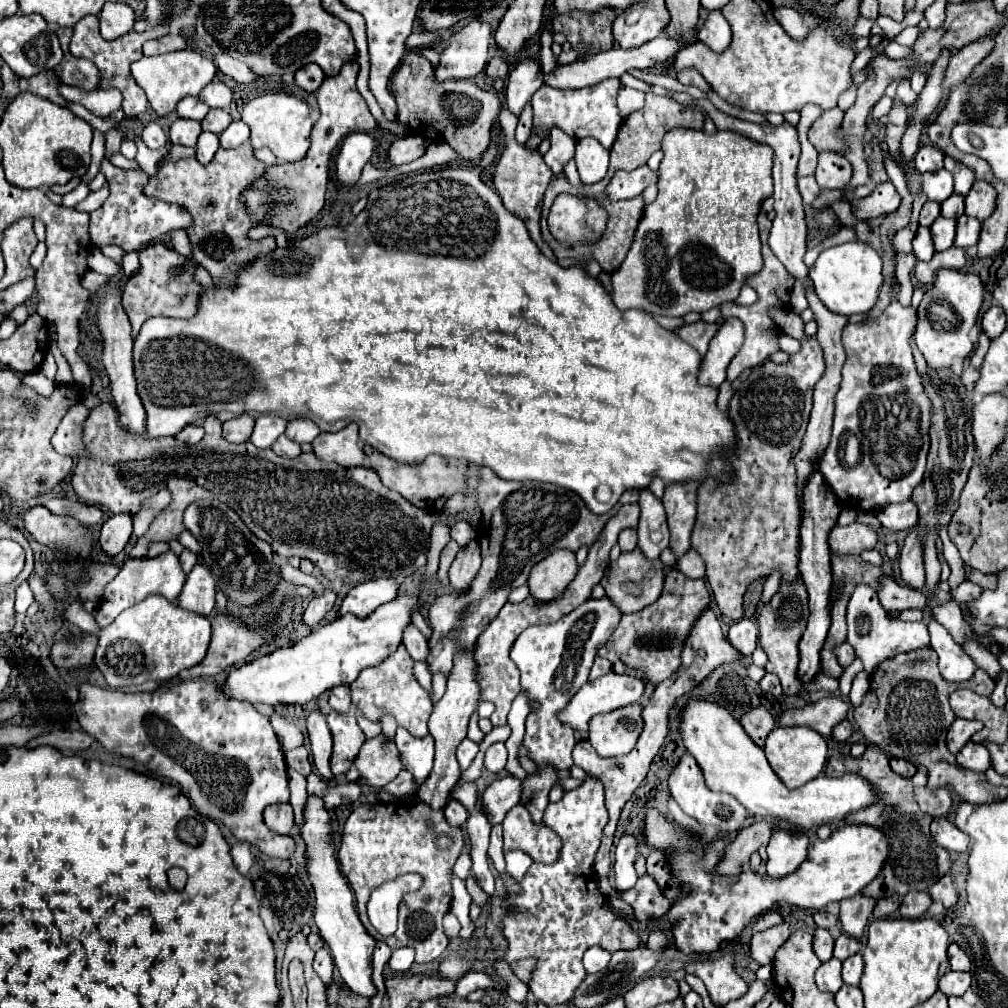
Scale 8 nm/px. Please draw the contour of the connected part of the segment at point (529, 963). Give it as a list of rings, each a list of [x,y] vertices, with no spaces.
[[[519,959],[517,963],[511,963],[511,971],[523,983],[527,983],[529,981],[529,975],[533,975],[533,967],[537,967],[537,959]]]

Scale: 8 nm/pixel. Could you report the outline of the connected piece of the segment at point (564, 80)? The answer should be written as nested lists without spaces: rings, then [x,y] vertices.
[[[659,35],[657,39],[649,41],[649,43],[643,43],[641,47],[633,47],[633,49],[621,49],[621,47],[615,47],[615,49],[609,49],[609,51],[603,51],[603,53],[595,53],[583,61],[575,61],[571,65],[557,65],[551,73],[547,73],[543,77],[545,85],[547,87],[553,87],[553,89],[581,89],[581,87],[587,87],[587,85],[595,85],[599,83],[601,79],[607,79],[607,77],[621,77],[623,73],[627,73],[629,69],[649,69],[653,67],[655,63],[665,63],[669,59],[675,57],[675,53],[683,47],[683,43],[667,37],[667,35]]]

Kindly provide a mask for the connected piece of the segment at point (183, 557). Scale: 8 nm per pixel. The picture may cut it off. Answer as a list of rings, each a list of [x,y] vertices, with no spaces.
[[[183,549],[181,555],[179,555],[179,561],[181,561],[181,565],[183,565],[183,571],[189,573],[189,571],[193,569],[193,565],[197,563],[197,555],[195,555],[191,549]]]

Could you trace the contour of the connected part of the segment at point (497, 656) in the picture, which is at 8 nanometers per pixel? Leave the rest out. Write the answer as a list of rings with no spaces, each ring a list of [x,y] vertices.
[[[631,503],[631,505],[621,505],[621,509],[617,511],[617,515],[613,515],[609,519],[609,523],[603,527],[601,535],[597,537],[597,543],[593,543],[593,547],[589,547],[589,557],[587,561],[579,567],[579,575],[567,585],[567,589],[563,591],[563,595],[559,595],[557,599],[551,601],[535,601],[531,595],[527,599],[523,599],[521,603],[505,603],[503,609],[499,611],[499,615],[489,623],[489,627],[479,635],[477,643],[475,643],[475,659],[477,659],[477,683],[481,687],[481,701],[491,701],[495,705],[495,713],[491,715],[491,723],[493,727],[497,725],[505,725],[507,723],[507,713],[511,709],[511,701],[515,699],[515,695],[521,691],[519,685],[519,671],[517,667],[511,663],[509,659],[509,649],[513,645],[513,641],[521,635],[521,631],[525,631],[531,625],[549,625],[549,623],[557,623],[561,617],[569,615],[573,609],[577,609],[581,603],[585,603],[591,597],[591,589],[603,579],[605,569],[609,567],[609,551],[611,547],[617,543],[617,535],[619,531],[623,531],[625,527],[637,527],[639,521],[639,505]]]

